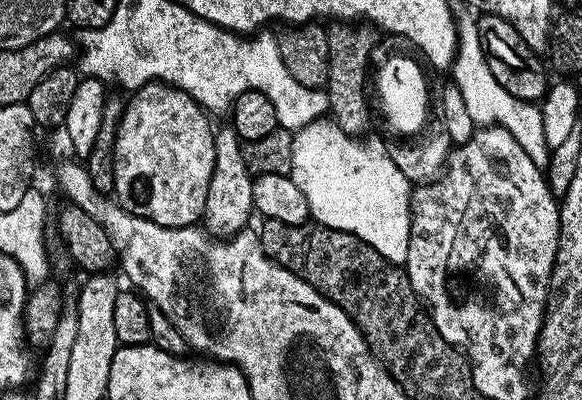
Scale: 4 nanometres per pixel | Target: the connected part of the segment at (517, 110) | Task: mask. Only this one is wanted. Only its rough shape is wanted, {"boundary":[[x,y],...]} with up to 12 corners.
{"boundary":[[460,16],[453,84],[476,126],[509,131],[540,167],[542,108],[489,71],[476,18]]}

